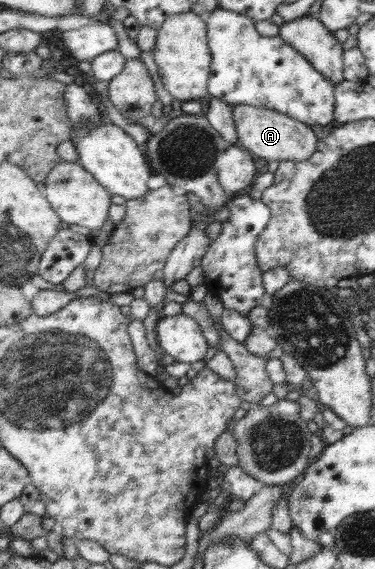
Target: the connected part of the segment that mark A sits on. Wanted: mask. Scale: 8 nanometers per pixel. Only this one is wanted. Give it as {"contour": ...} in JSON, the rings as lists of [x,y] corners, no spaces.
{"contour":[[[239,104],[232,110],[239,146],[253,156],[263,158],[268,162],[305,162],[313,156],[317,148],[318,137],[308,124],[299,122],[289,115],[267,110],[267,108],[259,108],[259,106]]]}

